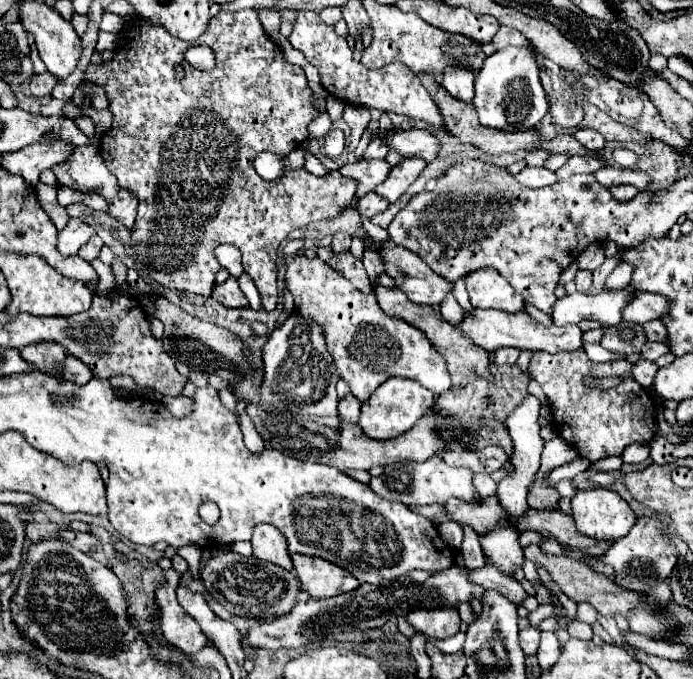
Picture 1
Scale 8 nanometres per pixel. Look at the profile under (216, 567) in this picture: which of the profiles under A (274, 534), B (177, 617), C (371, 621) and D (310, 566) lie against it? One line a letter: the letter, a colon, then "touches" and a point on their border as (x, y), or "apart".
A: touches (272, 562)
B: apart
C: touches (278, 617)
D: touches (296, 575)

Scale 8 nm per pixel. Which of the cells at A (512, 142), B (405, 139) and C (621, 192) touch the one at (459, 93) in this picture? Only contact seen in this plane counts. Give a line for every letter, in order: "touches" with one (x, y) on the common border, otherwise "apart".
A: touches (453, 96)
B: apart
C: apart

